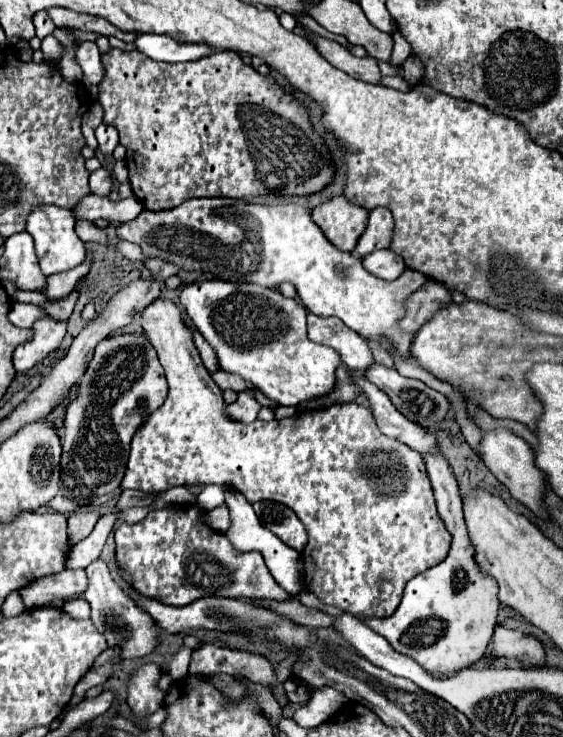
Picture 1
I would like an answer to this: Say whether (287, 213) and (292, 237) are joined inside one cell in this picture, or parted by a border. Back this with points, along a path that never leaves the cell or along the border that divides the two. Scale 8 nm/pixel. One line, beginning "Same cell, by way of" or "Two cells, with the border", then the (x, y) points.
Same cell, by way of (288, 225)

